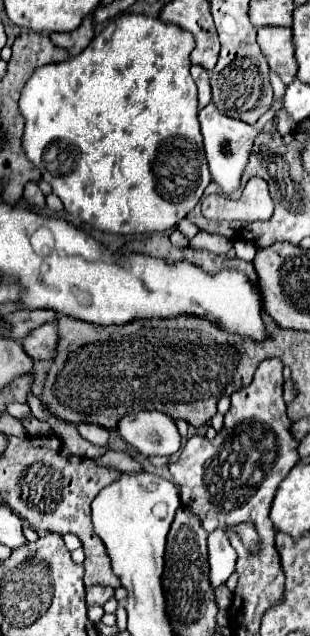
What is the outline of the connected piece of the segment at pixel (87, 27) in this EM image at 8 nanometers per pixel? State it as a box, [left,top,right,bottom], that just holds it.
[49,16,93,56]

